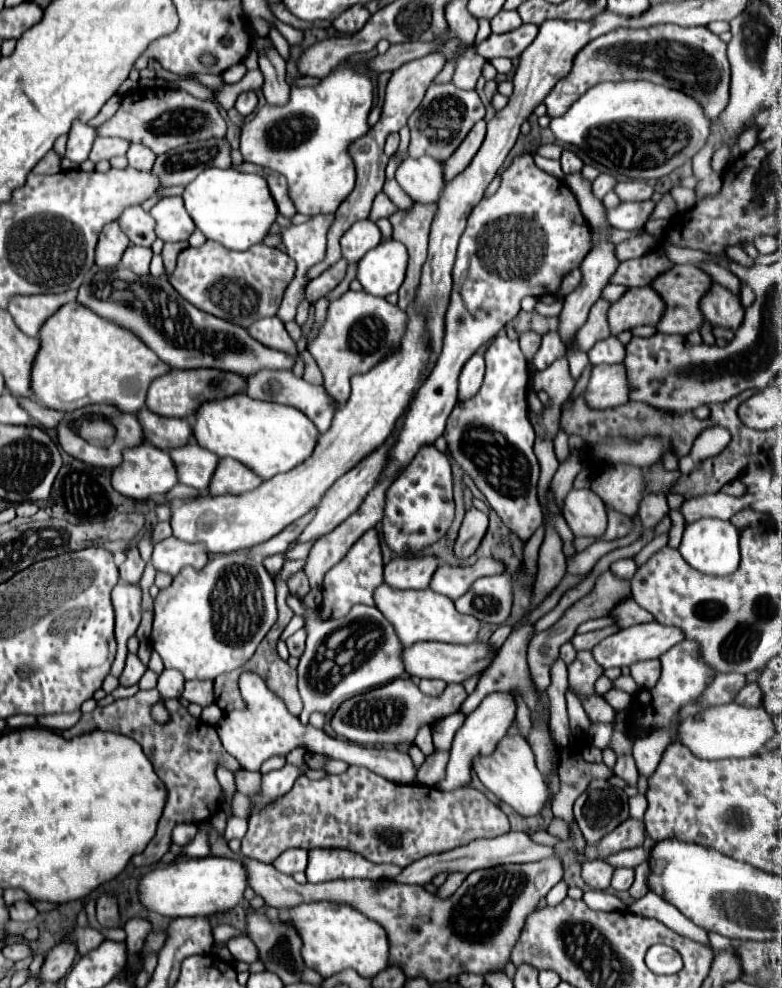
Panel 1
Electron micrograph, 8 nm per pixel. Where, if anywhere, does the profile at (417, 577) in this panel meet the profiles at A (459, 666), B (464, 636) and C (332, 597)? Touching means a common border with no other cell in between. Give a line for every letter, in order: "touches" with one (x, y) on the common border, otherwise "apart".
A: apart
B: touches (404, 589)
C: touches (382, 574)

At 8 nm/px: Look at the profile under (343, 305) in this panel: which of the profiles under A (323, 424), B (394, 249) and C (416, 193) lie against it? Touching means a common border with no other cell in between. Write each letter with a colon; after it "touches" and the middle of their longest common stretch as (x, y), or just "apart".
A: touches (330, 393)
B: touches (372, 294)
C: apart

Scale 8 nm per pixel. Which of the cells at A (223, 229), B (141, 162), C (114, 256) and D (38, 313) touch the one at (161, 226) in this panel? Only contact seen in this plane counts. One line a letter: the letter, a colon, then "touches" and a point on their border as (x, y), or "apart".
A: touches (187, 212)
B: apart
C: apart
D: apart

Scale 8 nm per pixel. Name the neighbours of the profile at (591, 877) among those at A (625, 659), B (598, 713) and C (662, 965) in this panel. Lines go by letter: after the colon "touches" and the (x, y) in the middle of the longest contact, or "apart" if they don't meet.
A: apart
B: apart
C: apart

